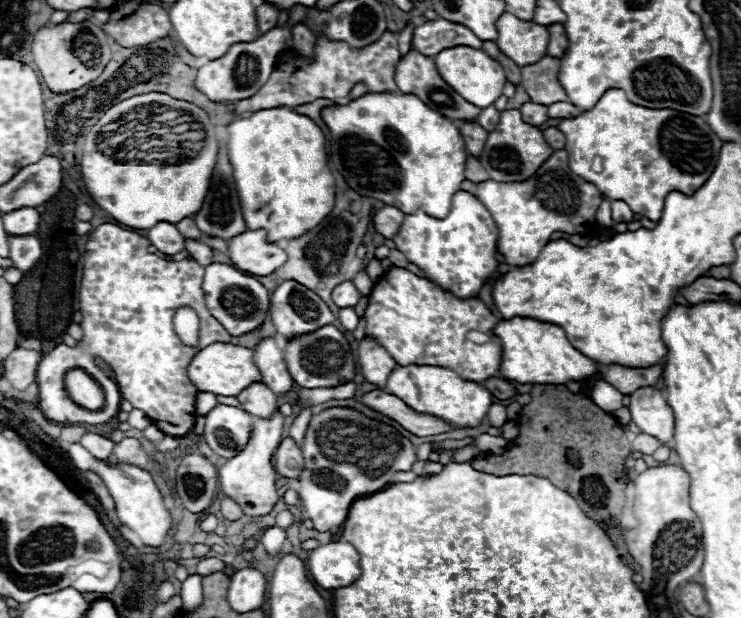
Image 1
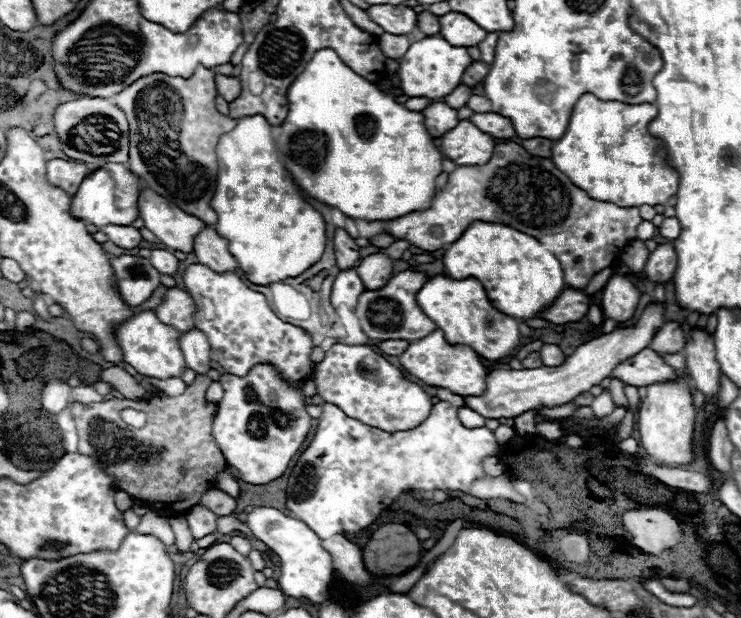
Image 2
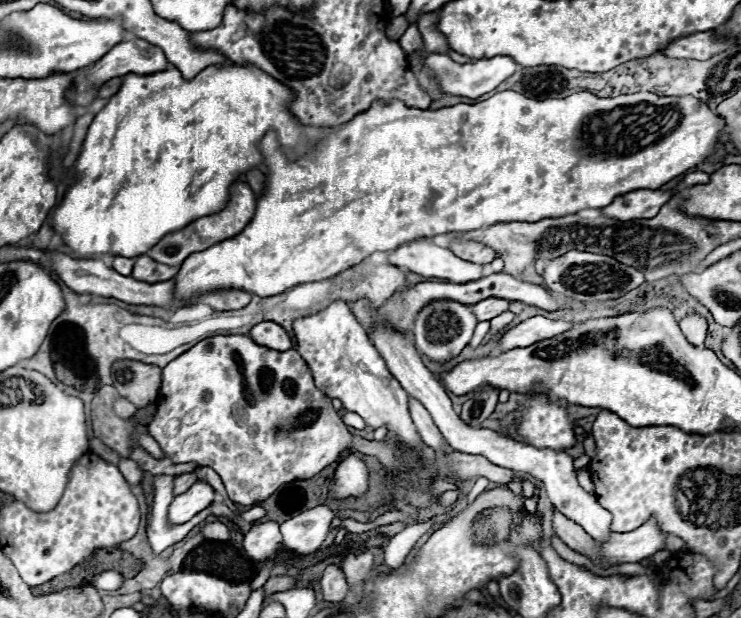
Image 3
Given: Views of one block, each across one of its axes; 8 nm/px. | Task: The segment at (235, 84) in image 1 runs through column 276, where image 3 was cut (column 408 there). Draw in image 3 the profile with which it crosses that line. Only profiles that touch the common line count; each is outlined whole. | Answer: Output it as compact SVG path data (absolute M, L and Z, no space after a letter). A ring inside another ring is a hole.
M410 24L408 30L404 32L404 36L402 36L398 42L400 42L400 46L404 48L406 56L412 56L416 50L420 50L420 48L422 48L422 36L420 36L420 32L418 32L418 26L416 26L416 24Z

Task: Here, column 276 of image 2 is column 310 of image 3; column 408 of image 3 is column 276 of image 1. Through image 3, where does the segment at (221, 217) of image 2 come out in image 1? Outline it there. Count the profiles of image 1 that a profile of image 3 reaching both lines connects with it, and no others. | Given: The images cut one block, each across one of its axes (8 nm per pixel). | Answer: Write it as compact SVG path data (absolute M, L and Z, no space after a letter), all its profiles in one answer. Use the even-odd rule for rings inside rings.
M288 108L258 110L248 118L230 122L226 130L226 150L250 230L264 228L270 242L298 238L330 214L336 200L336 182L328 168L326 136L308 116Z

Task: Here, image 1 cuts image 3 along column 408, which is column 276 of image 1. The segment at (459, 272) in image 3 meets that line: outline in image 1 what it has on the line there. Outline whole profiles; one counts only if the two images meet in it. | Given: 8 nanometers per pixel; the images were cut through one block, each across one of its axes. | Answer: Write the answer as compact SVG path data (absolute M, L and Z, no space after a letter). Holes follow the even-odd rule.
M246 230L228 242L228 254L232 262L256 276L268 276L286 262L286 252L266 240L266 230Z

